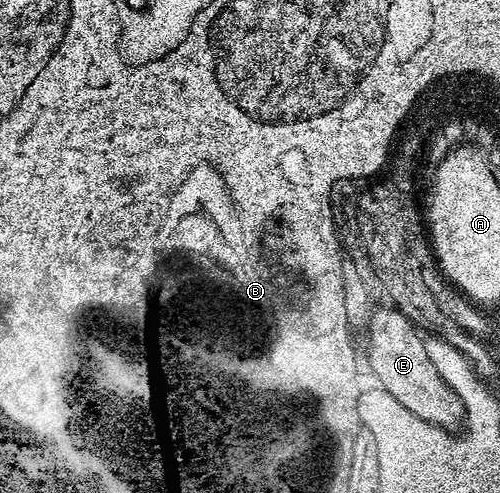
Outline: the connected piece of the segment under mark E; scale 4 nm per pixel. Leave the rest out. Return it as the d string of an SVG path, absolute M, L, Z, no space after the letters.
M390 308L390 313L374 312L368 318L369 338L365 341L363 357L369 360L369 369L380 388L387 390L391 396L411 415L419 415L432 425L441 429L456 430L464 422L465 408L455 395L455 391L435 371L431 359L427 359L425 337L412 322L404 317L397 308Z

